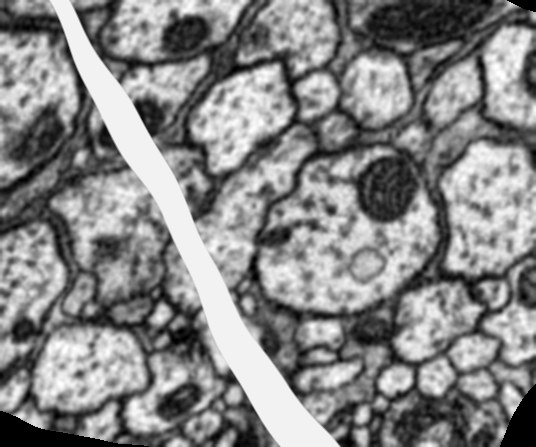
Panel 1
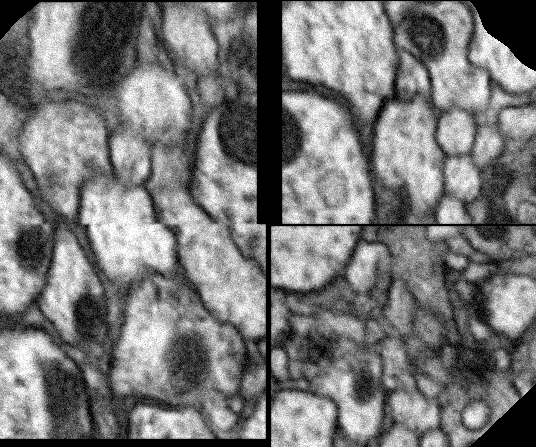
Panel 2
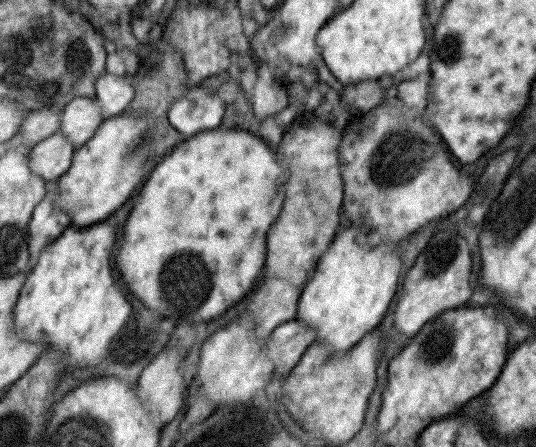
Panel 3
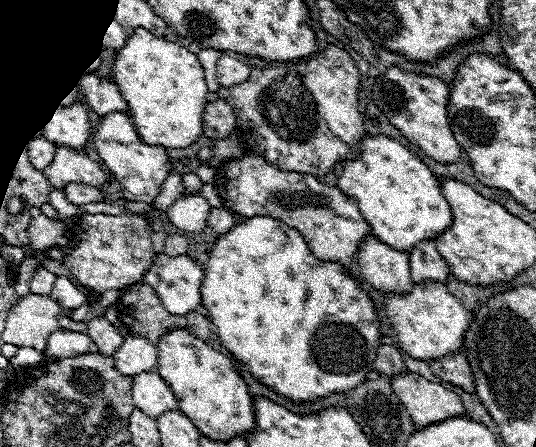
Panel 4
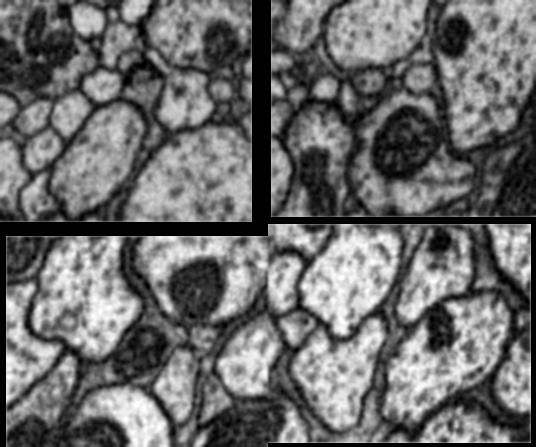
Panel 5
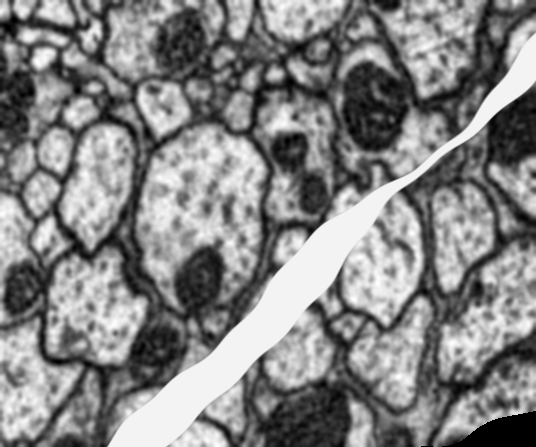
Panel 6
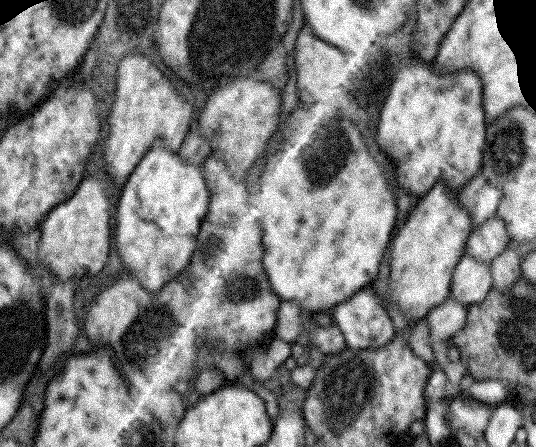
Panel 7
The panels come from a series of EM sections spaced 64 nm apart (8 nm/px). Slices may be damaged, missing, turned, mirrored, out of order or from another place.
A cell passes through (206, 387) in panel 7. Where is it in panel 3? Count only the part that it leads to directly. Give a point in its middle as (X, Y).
(369, 95)

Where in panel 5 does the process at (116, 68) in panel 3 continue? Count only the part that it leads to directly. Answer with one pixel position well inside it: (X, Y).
(120, 39)

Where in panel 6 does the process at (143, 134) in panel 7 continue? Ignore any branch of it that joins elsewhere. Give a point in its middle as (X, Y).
(389, 359)

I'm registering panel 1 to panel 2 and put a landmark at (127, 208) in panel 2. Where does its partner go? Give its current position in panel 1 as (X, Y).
(263, 114)

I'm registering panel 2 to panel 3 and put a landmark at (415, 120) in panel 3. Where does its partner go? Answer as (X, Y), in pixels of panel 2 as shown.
(200, 403)

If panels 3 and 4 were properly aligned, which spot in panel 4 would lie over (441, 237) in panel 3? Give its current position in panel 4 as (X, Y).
(379, 94)

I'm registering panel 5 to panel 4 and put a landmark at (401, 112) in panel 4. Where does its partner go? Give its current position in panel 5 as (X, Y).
(425, 259)

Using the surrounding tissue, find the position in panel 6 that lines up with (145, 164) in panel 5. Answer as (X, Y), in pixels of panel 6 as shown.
(138, 182)

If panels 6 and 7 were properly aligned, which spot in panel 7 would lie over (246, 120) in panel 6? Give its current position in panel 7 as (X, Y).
(284, 310)

